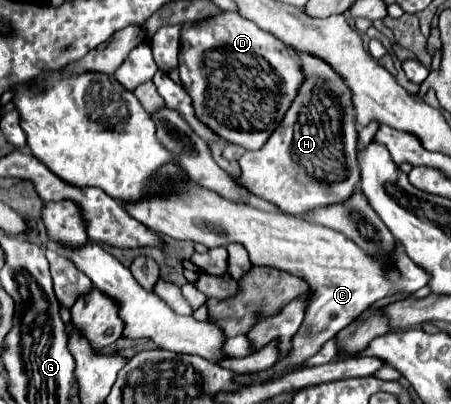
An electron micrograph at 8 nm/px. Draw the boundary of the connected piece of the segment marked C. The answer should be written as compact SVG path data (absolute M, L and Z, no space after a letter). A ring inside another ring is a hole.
M194 182L178 184L168 194L144 198L130 206L124 204L124 208L130 212L132 218L146 224L158 234L172 236L176 240L200 242L206 248L228 246L232 242L238 242L246 248L254 266L278 268L308 282L314 292L314 298L306 310L306 322L302 330L294 336L290 358L284 358L282 362L274 364L272 368L260 374L274 374L290 366L300 366L306 358L314 356L326 340L334 338L342 328L346 328L358 314L368 310L374 302L398 292L414 292L426 286L430 280L430 274L408 258L402 244L396 244L388 256L376 258L358 248L342 232L314 222L306 222L296 216L264 212L250 204L226 200L220 194L202 188ZM390 268L396 270L398 282L390 282Z

